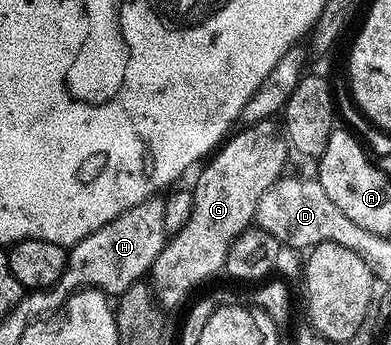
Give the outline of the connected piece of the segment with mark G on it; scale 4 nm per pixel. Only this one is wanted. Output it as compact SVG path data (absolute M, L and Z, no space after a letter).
M275 120L261 121L241 130L241 133L233 132L211 154L210 160L203 166L205 169L196 177L196 185L192 189L194 207L190 211L190 219L186 219L186 227L171 234L158 259L154 259L150 284L161 306L178 304L195 285L223 270L230 243L243 229L253 224L258 199L262 199L262 195L266 195L268 188L285 172L284 164L288 161L290 146Z

